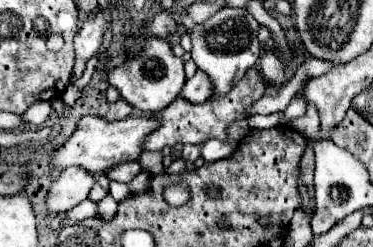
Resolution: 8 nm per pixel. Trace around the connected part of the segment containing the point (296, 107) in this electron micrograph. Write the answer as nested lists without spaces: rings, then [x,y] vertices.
[[[294,96],[290,106],[286,108],[284,116],[286,116],[286,120],[294,120],[294,118],[304,116],[304,112],[306,112],[306,102],[300,96]]]

